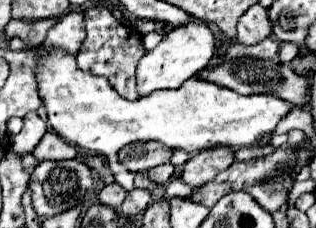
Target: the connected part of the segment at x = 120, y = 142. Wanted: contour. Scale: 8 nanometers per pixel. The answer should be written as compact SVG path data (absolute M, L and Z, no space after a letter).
M61 50L41 54L37 80L39 96L47 106L49 124L55 132L69 144L107 156L116 182L127 192L135 187L134 174L129 173L118 160L119 150L125 144L155 140L163 146L171 146L171 150L185 150L189 154L209 148L237 150L255 144L261 134L273 132L277 122L293 108L277 96L241 96L197 76L185 80L177 90L155 90L145 98L129 102L109 86L107 78L81 72L75 56Z

